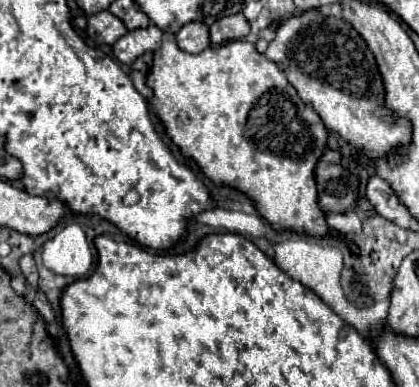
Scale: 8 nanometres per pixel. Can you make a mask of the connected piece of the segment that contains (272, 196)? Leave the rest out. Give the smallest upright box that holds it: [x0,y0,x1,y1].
[148,32,342,238]

